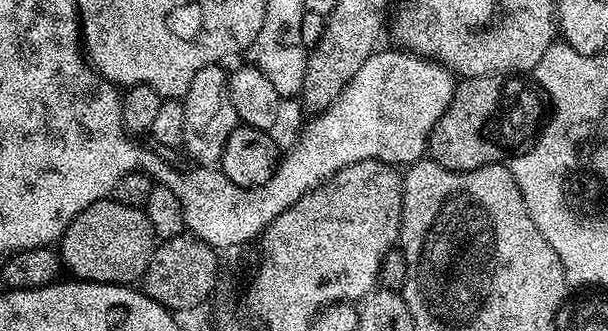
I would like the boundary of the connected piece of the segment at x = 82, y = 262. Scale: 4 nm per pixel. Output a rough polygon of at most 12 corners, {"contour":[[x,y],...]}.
{"contour":[[96,200],[59,241],[64,271],[132,285],[155,237],[140,208]]}

